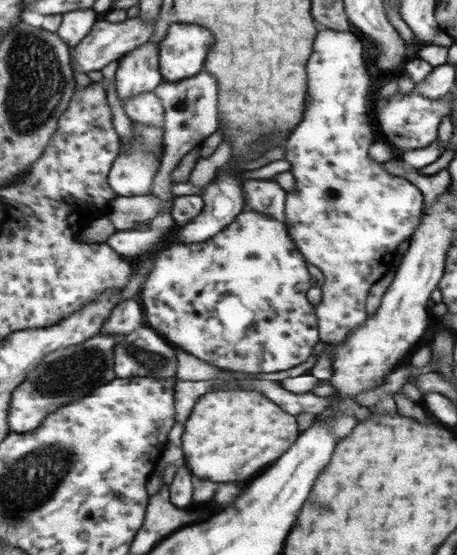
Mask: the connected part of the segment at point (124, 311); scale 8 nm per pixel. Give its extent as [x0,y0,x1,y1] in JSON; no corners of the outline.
[102,289,146,336]

